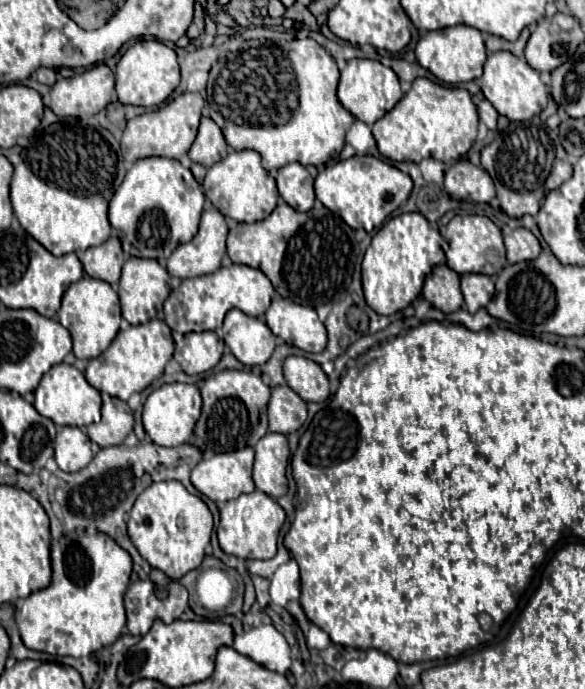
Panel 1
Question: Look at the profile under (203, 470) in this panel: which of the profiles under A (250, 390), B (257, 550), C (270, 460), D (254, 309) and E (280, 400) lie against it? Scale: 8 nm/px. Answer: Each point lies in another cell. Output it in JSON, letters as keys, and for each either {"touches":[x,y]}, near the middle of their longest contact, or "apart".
{"A":{"touches":[228,452]},"B":{"touches":[238,496]},"C":{"touches":[252,468]},"D":"apart","E":"apart"}

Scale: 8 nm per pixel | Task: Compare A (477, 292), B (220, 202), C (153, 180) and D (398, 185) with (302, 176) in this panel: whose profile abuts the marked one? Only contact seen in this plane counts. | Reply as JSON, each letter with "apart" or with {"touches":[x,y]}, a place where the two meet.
{"A":"apart","B":{"touches":[276,186]},"C":"apart","D":{"touches":[313,187]}}

